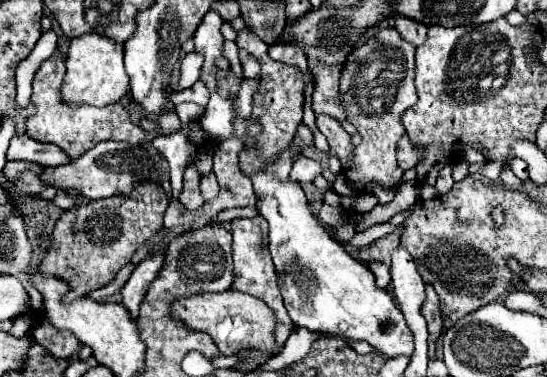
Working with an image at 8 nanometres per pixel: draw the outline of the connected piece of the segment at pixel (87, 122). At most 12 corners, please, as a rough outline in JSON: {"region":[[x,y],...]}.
{"region":[[65,59],[43,61],[33,79],[31,139],[79,159],[101,141],[153,141],[121,103],[61,101]]}

